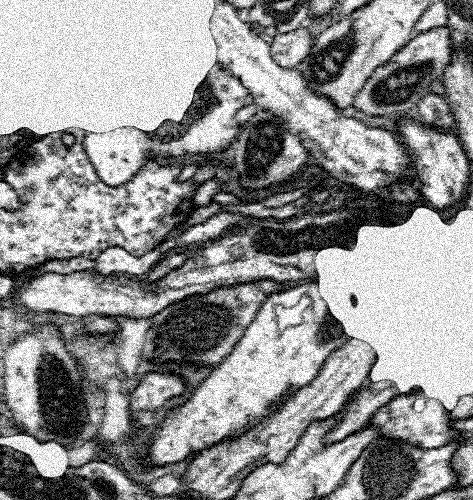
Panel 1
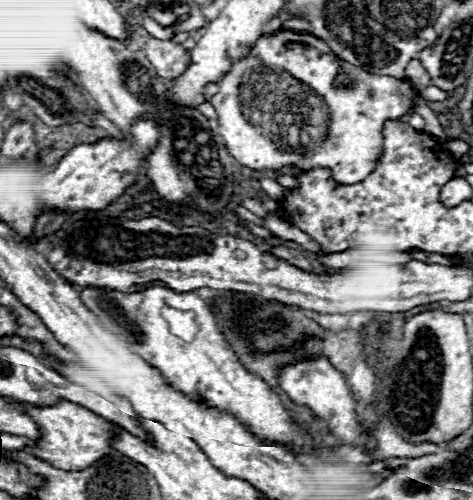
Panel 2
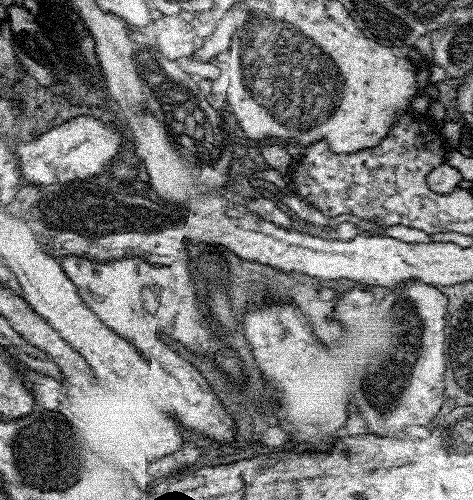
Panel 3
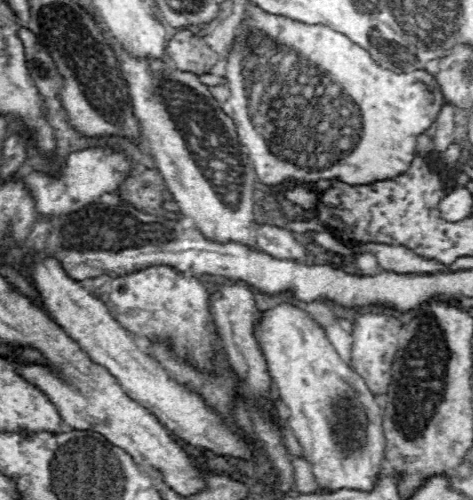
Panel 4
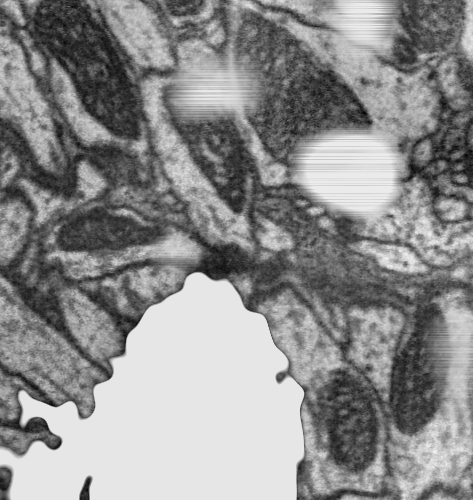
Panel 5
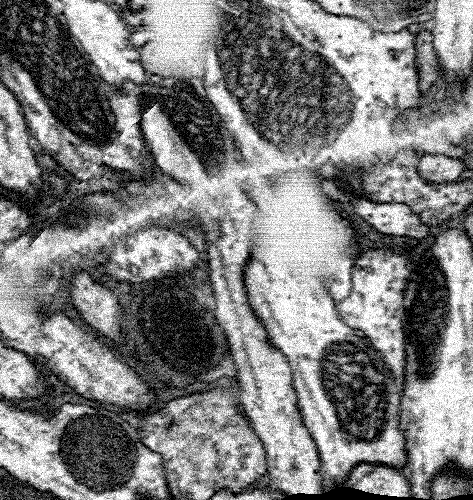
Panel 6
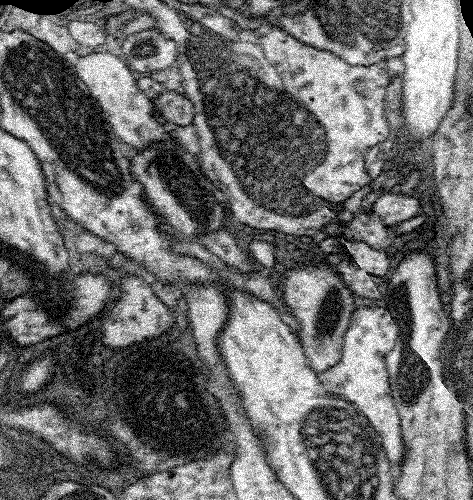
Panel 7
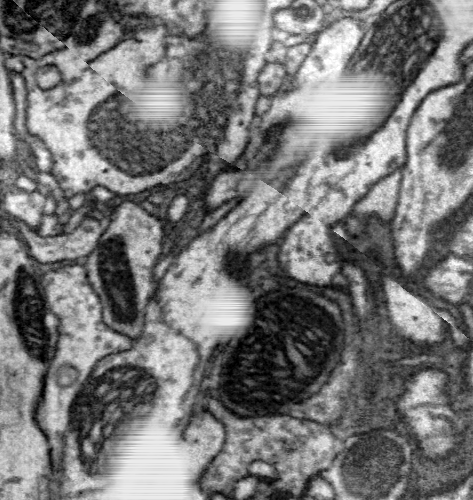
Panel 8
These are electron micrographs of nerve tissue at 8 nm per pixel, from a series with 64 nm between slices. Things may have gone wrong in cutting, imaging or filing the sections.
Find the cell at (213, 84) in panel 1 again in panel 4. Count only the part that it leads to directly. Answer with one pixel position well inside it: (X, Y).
(310, 105)

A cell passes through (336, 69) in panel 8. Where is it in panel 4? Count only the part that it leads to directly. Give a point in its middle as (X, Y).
(133, 22)

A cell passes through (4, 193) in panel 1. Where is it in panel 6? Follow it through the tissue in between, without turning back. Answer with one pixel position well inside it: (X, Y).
(435, 168)

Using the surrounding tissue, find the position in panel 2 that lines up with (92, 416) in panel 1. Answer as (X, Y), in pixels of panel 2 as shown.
(384, 411)

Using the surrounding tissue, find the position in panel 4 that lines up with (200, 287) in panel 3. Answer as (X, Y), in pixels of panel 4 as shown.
(223, 328)

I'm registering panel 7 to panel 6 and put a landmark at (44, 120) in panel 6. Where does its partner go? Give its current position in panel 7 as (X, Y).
(53, 169)

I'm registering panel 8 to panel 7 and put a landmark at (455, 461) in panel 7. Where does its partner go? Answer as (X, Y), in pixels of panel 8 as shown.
(0, 429)

